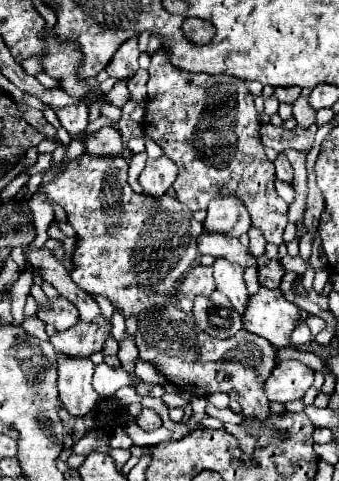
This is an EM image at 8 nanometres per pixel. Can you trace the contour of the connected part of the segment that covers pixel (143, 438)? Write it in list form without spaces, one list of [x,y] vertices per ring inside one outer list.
[[[128,422],[124,425],[123,430],[130,436],[134,445],[147,446],[156,445],[162,441],[169,440],[170,432],[164,426],[154,431],[144,431],[136,423]]]

